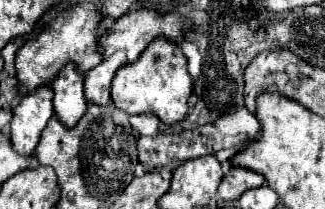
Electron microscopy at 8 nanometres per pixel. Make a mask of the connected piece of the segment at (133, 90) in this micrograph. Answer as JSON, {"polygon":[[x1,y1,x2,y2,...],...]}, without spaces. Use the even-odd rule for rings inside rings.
{"polygon":[[163,37,153,41,145,53,135,63,123,65,111,85,111,101,117,105,117,109,129,113,129,115,141,115,141,113,153,113,159,117,165,125,181,123,187,115,187,101,193,93,193,79,187,73,187,59,181,53,181,47,177,43,165,41]]}

